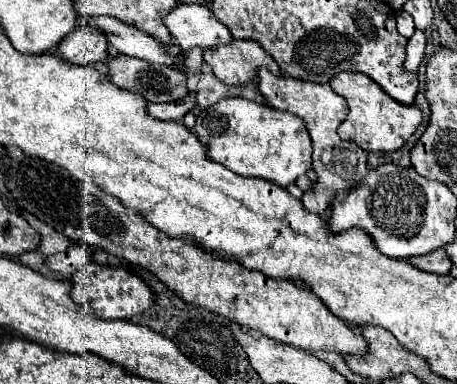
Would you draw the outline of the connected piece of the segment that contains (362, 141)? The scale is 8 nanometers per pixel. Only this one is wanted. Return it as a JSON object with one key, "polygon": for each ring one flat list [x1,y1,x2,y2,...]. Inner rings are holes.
{"polygon":[[339,72,329,84,339,96,347,100,349,106,349,114,345,122,339,126,341,140,351,140,365,152,381,152,381,154,397,152,423,122,423,112,415,104,411,106,399,104,375,80,367,78,367,74]]}

